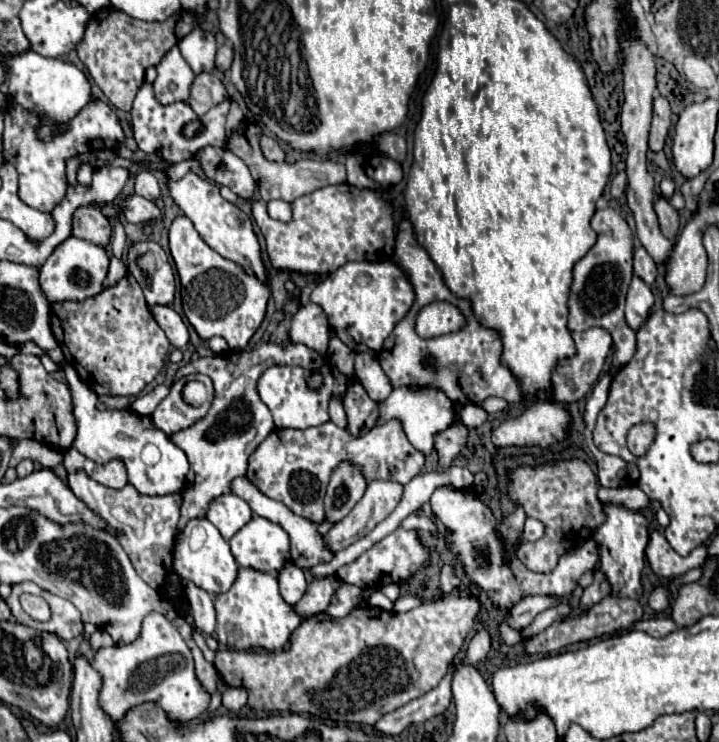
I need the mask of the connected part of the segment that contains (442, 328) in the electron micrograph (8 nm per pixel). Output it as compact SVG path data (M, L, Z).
M435 301L425 305L415 319L415 331L421 339L431 339L439 335L447 335L465 327L465 317L457 307L445 301Z

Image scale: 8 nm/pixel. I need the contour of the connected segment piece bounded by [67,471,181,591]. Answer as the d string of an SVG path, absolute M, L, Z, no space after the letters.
M75 471L67 475L67 483L73 493L83 499L99 517L103 517L113 529L123 531L119 535L119 543L127 551L137 575L153 589L161 591L165 579L173 571L173 545L177 535L179 523L179 509L181 509L181 491L177 495L141 495L131 483L127 483L121 491L113 491L111 487L101 487L95 479L89 479L85 471Z

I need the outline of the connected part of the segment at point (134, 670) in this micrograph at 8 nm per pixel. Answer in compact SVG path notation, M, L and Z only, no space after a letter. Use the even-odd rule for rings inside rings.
M149 613L143 619L141 633L133 643L125 647L113 645L99 649L93 659L93 667L97 667L103 677L99 705L113 719L113 723L119 723L127 709L145 701L157 703L173 721L183 723L203 715L211 701L211 695L201 687L195 675L189 647L179 631L161 613Z

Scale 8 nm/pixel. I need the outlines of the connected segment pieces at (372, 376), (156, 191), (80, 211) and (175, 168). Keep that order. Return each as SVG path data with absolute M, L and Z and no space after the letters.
M359 353L355 357L355 375L363 383L363 387L367 389L369 397L375 401L387 399L389 393L393 391L387 375L381 371L381 365L377 363L377 359L373 355Z
M139 171L137 179L135 179L135 193L145 197L145 199L149 199L149 201L155 201L161 195L159 183L153 177L151 171Z
M77 207L73 215L73 235L105 247L111 239L111 223L97 207Z
M189 159L189 161L181 161L181 163L175 163L175 165L171 165L167 171L165 171L165 175L167 175L167 179L169 181L179 181L191 167L197 167L197 161L193 163L195 159Z

